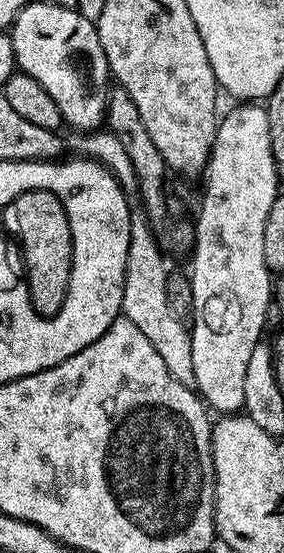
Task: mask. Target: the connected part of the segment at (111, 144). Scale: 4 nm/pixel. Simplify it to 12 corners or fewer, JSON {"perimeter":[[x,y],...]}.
{"perimeter":[[105,128],[71,133],[128,200],[122,314],[180,384],[194,386],[190,330],[168,308],[167,255],[150,229],[140,180]]}

